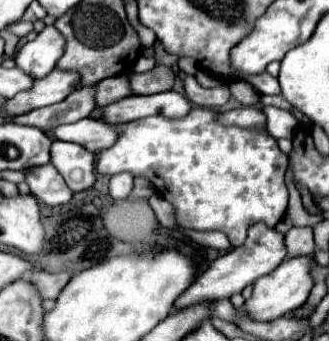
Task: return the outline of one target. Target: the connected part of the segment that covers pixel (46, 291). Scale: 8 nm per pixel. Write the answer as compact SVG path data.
M34 271L30 275L30 283L38 289L38 295L42 299L56 299L58 291L70 281L70 273L46 273L46 271Z

